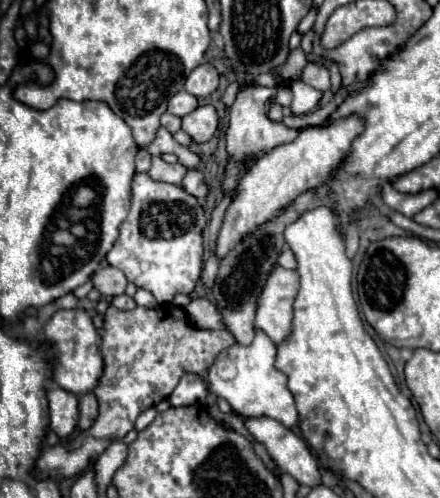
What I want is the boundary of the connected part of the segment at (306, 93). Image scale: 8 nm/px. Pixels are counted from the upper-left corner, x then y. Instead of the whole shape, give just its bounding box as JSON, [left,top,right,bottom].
[290,80,322,114]

